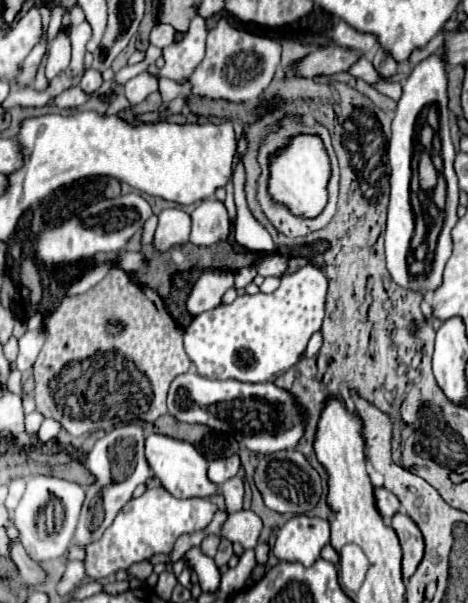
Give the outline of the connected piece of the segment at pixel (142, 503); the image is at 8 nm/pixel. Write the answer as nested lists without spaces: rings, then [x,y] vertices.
[[[149,479],[145,485],[147,491],[139,499],[131,499],[113,521],[113,525],[103,533],[103,537],[85,549],[85,571],[89,577],[101,579],[119,569],[127,569],[137,561],[147,561],[151,555],[171,553],[173,543],[179,535],[205,529],[219,509],[207,497],[177,499],[169,491],[165,491],[155,479]]]

